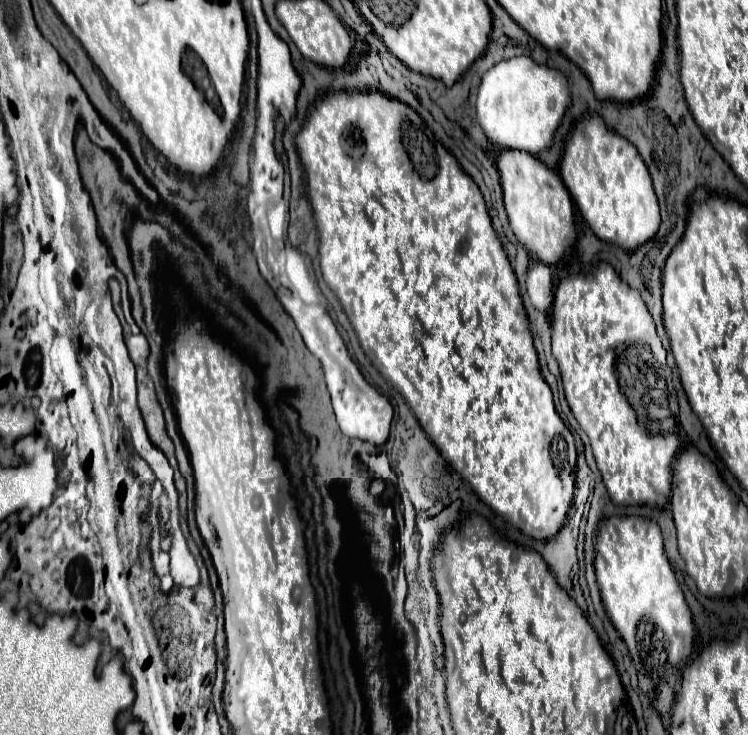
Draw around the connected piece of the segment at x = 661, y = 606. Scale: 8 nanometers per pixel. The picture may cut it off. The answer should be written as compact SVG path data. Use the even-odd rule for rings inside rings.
M637 516L605 518L595 538L595 574L607 616L631 652L639 686L663 716L679 690L679 668L693 648L695 626L667 560L659 524Z

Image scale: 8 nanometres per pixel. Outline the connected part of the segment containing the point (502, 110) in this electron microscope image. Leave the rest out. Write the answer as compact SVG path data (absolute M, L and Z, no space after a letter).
M519 56L503 60L485 72L475 106L479 124L491 144L537 156L551 146L553 134L569 102L567 80L563 74L549 66L535 64L527 56Z

